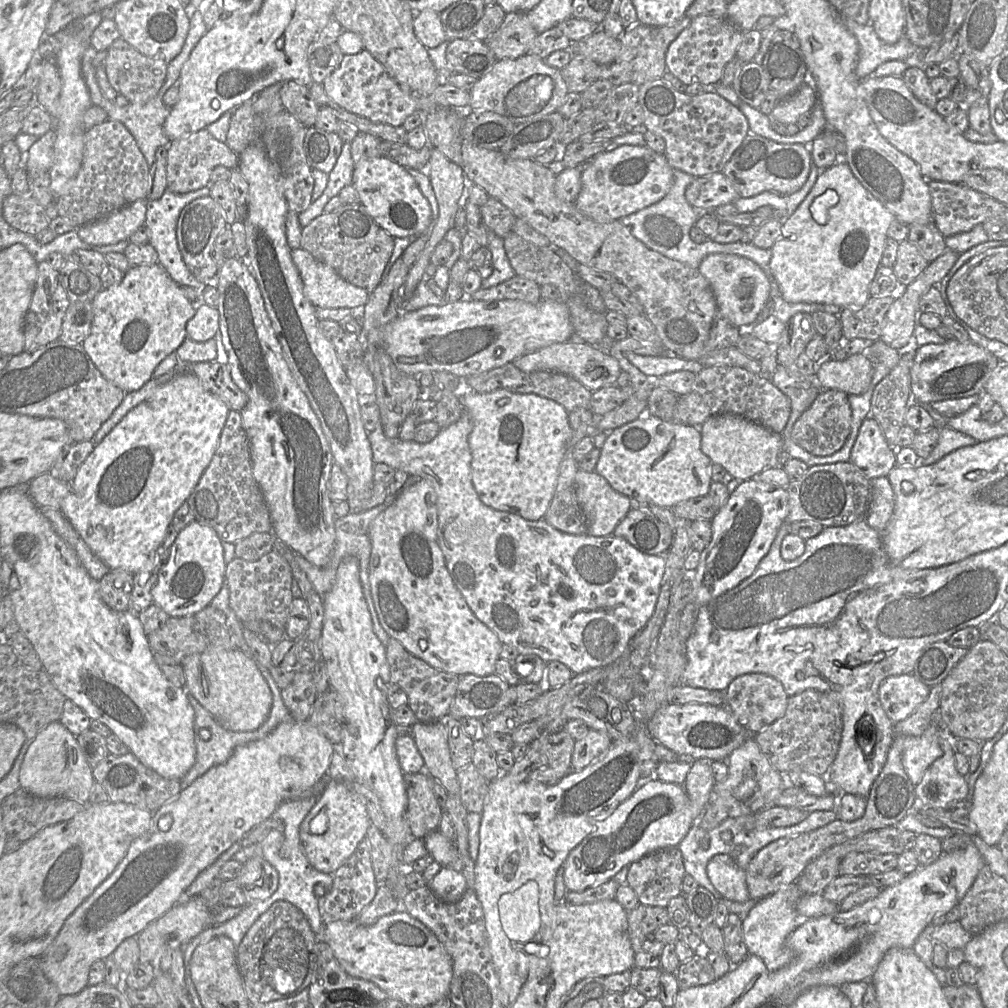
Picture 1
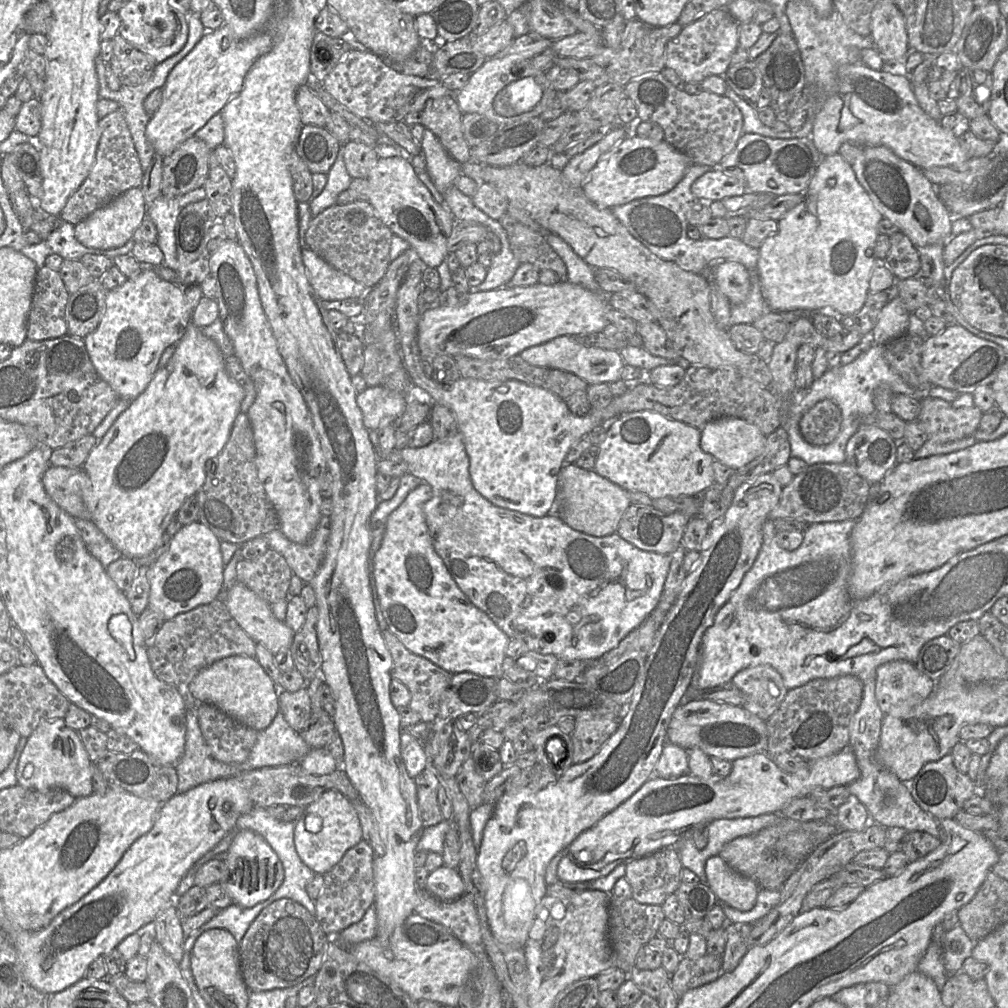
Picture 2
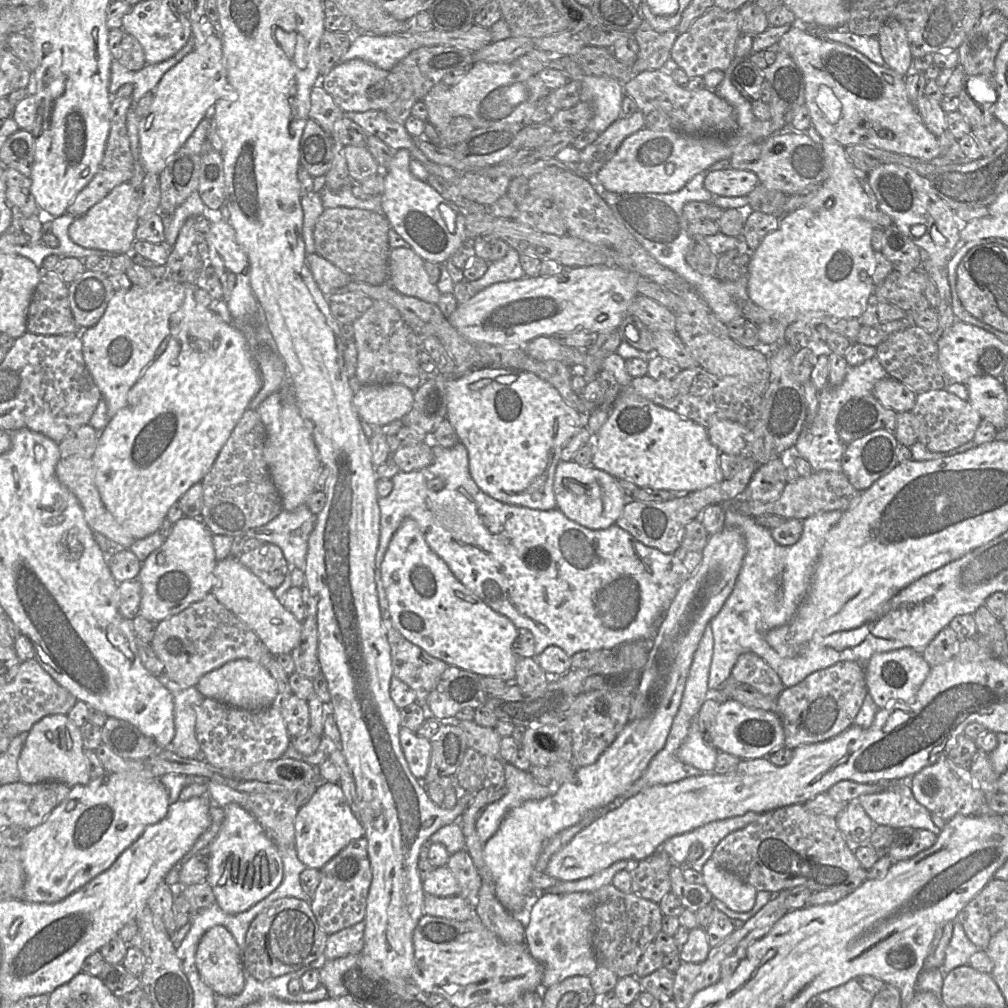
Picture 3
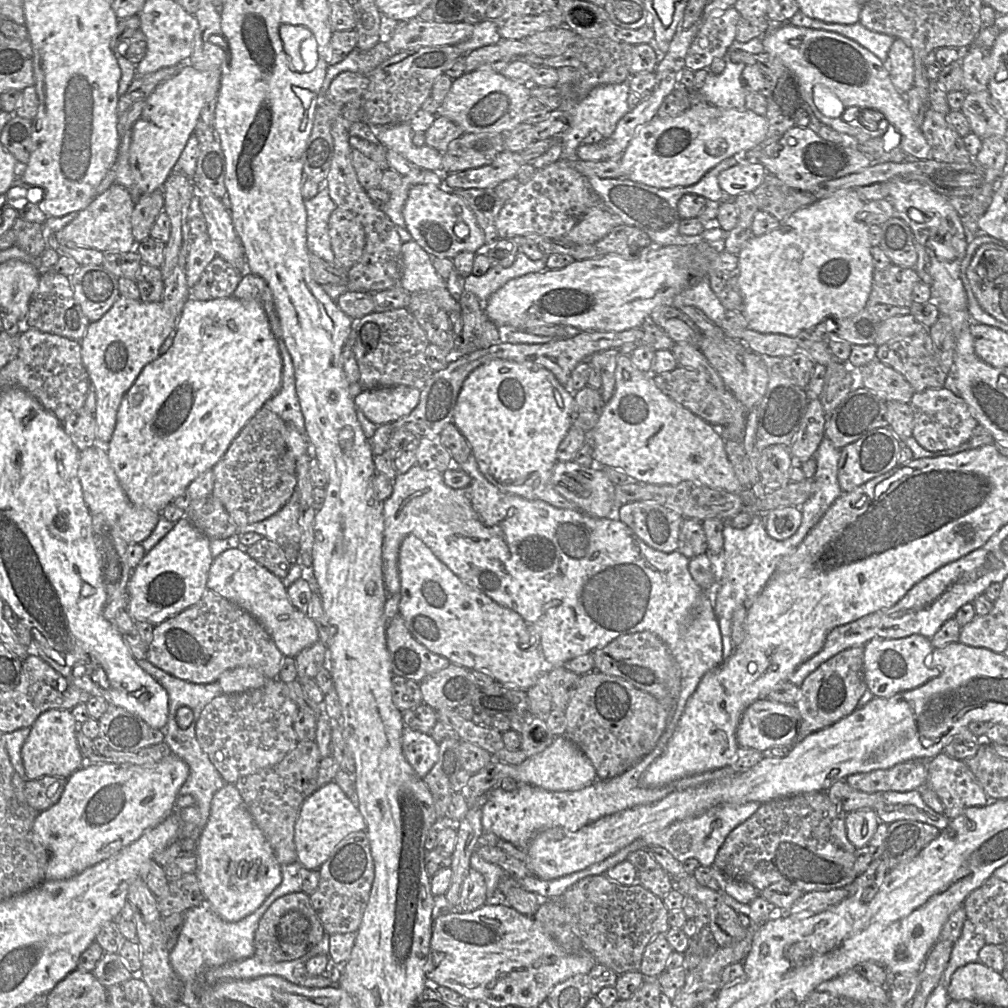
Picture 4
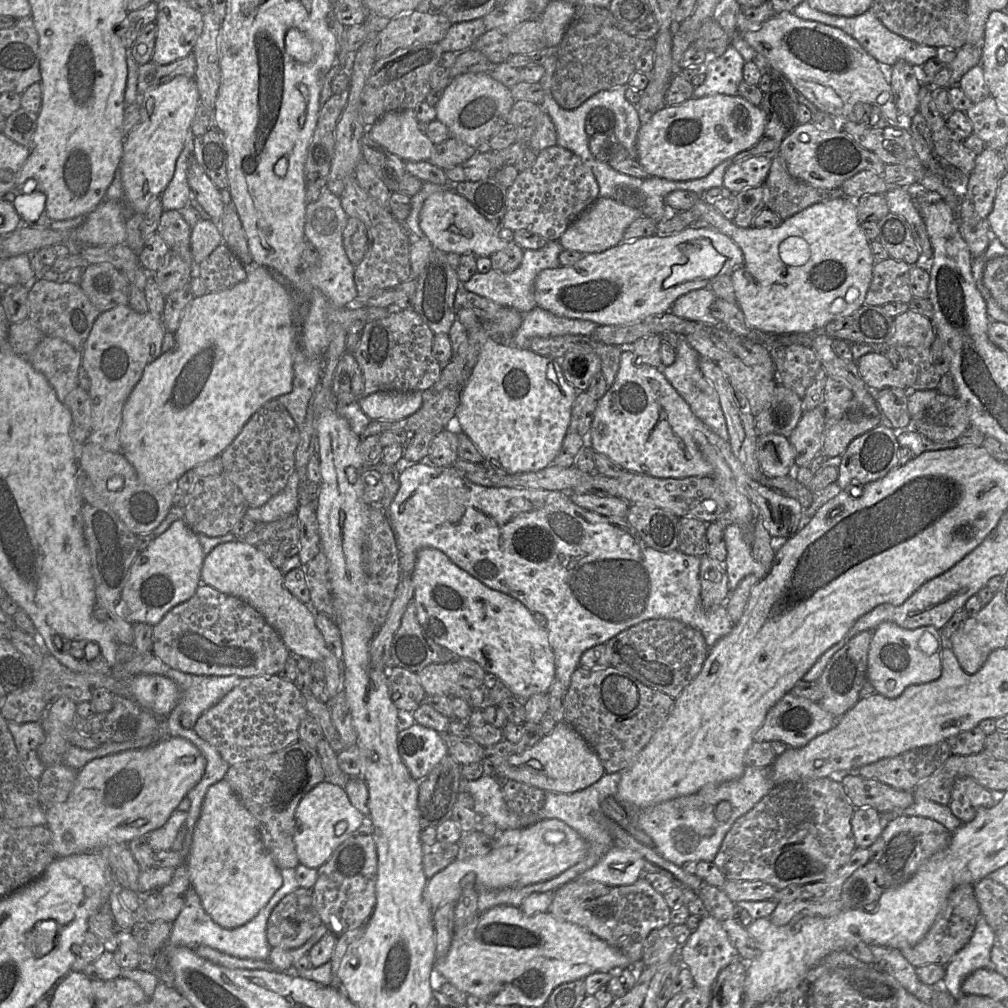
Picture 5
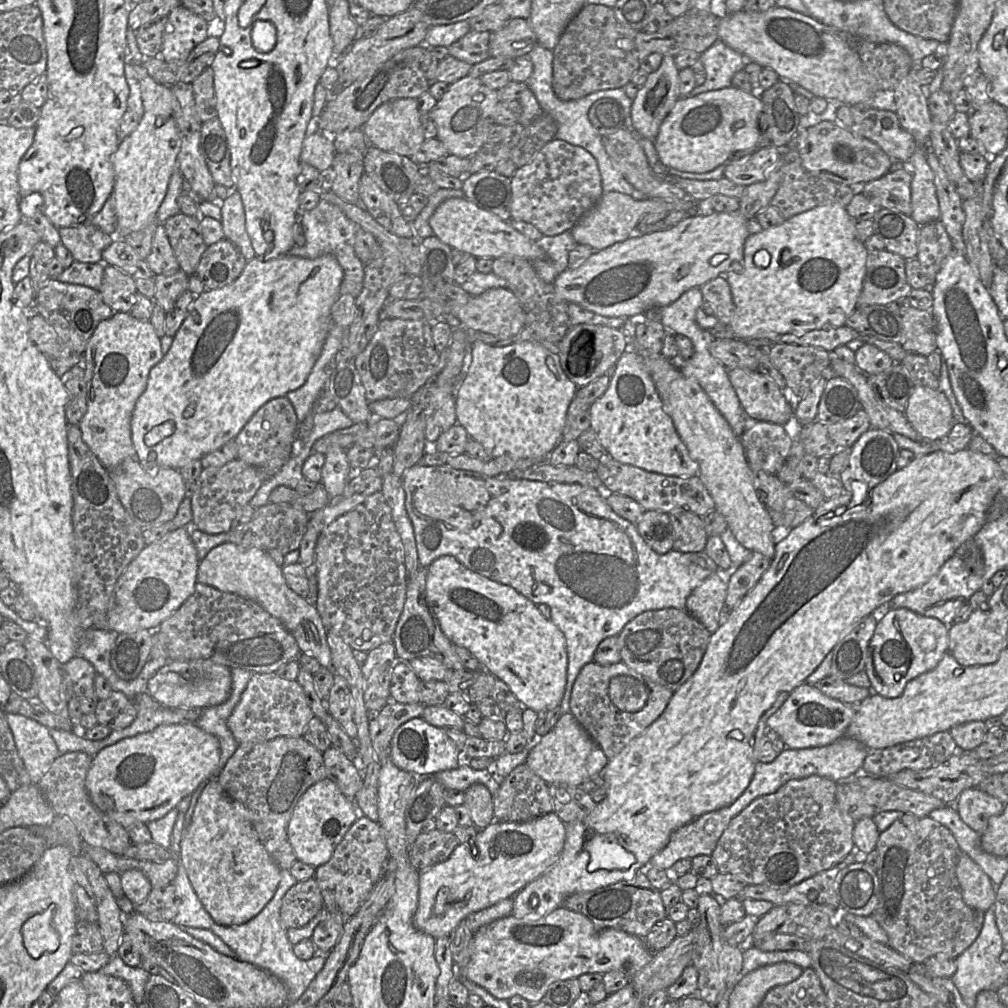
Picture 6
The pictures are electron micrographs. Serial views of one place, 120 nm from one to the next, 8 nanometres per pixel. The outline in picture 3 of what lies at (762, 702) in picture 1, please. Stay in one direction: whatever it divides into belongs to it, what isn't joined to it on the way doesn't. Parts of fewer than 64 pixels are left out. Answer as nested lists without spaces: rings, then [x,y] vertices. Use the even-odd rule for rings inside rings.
[[[751,652],[738,657],[730,678],[735,682],[750,685],[773,699],[777,699],[784,690],[778,674],[761,657]]]

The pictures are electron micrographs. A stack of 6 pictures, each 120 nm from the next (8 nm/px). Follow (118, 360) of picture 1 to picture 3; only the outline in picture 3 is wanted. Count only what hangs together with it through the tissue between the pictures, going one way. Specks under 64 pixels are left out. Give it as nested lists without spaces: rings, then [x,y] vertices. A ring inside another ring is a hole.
[[[159,281],[155,285],[146,287],[132,285],[129,289],[115,291],[99,322],[81,331],[83,358],[102,398],[106,401],[109,420],[126,406],[130,390],[148,366],[155,361],[155,353],[160,344],[171,336],[171,317],[181,309],[189,285],[191,284]]]

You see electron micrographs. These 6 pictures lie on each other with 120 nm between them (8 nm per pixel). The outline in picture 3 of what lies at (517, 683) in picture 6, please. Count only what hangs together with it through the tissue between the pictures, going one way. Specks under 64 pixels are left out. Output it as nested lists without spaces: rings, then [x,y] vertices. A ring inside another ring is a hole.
[[[404,519],[394,533],[381,563],[381,578],[389,603],[390,619],[408,641],[449,666],[480,676],[499,678],[507,683],[514,682],[516,662],[522,658],[512,650],[518,628],[510,619],[484,604],[455,577],[445,561],[429,547],[414,519]]]

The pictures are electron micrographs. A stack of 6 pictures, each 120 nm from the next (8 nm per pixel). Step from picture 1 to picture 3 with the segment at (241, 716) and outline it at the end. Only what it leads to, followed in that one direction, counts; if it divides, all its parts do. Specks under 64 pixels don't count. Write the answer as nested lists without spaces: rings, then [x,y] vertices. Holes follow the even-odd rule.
[[[248,659],[233,660],[208,672],[201,677],[196,688],[205,698],[250,711],[269,707],[279,695],[277,683],[266,667]]]

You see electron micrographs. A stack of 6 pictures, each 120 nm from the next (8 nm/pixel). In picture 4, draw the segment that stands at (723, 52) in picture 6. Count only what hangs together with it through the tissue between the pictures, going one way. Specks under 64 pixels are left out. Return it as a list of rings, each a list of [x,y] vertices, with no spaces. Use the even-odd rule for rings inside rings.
[[[728,49],[725,60],[725,69],[721,74],[708,72],[703,87],[695,91],[699,97],[709,104],[724,109],[746,109],[746,91],[741,84],[741,74],[746,67],[745,63],[735,63],[731,59],[733,52]]]

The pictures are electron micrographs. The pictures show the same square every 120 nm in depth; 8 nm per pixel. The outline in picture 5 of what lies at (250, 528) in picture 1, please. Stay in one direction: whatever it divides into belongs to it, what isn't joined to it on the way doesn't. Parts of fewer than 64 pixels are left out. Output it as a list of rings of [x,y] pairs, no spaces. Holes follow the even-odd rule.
[[[277,399],[261,406],[233,442],[221,453],[223,473],[240,489],[249,508],[263,506],[286,486],[295,471],[299,428],[286,407]]]

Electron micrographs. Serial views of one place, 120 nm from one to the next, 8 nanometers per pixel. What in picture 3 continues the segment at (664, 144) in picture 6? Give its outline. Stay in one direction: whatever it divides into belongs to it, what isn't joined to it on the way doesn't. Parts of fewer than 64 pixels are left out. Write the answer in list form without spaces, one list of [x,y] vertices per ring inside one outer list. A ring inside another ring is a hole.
[[[758,119],[727,137],[686,135],[673,129],[653,131],[644,127],[622,142],[616,154],[596,173],[594,179],[605,190],[615,193],[674,193],[714,163],[730,159],[743,147],[773,134],[772,122]]]

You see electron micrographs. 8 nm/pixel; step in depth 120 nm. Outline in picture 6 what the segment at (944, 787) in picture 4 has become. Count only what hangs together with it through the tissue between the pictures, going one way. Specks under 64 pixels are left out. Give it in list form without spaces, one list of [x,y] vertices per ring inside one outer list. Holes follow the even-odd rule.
[[[977,787],[967,788],[954,803],[961,819],[973,830],[983,834],[991,817],[1000,815],[1005,807],[998,798]]]

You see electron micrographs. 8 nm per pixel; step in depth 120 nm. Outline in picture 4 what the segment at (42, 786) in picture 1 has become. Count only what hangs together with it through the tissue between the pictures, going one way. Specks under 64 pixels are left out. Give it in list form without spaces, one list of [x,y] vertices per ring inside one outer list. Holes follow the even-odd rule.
[[[65,709],[48,710],[36,719],[21,749],[26,779],[35,780],[44,776],[68,779],[75,771],[83,767],[83,758],[76,735],[79,725],[71,710]]]

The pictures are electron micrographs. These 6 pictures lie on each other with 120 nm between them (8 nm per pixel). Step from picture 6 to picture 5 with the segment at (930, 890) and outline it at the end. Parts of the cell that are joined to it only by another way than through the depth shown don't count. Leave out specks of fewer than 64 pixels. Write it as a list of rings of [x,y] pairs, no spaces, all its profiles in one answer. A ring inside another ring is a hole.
[[[896,815],[884,827],[884,848],[879,864],[884,871],[884,890],[900,886],[934,854],[943,850],[952,833],[939,822],[919,816]],[[963,884],[953,889],[925,936],[916,945],[900,950],[913,967],[926,964],[946,966],[969,942],[980,916],[980,908],[973,888],[971,884]]]

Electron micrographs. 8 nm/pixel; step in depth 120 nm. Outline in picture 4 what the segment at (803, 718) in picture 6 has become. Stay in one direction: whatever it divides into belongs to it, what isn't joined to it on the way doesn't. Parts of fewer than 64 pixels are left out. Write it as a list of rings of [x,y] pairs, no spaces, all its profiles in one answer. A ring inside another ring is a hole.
[[[762,698],[750,704],[743,712],[736,731],[736,739],[739,747],[752,748],[764,755],[770,755],[769,750],[774,746],[792,747],[802,738],[801,716],[795,705],[788,705]]]

